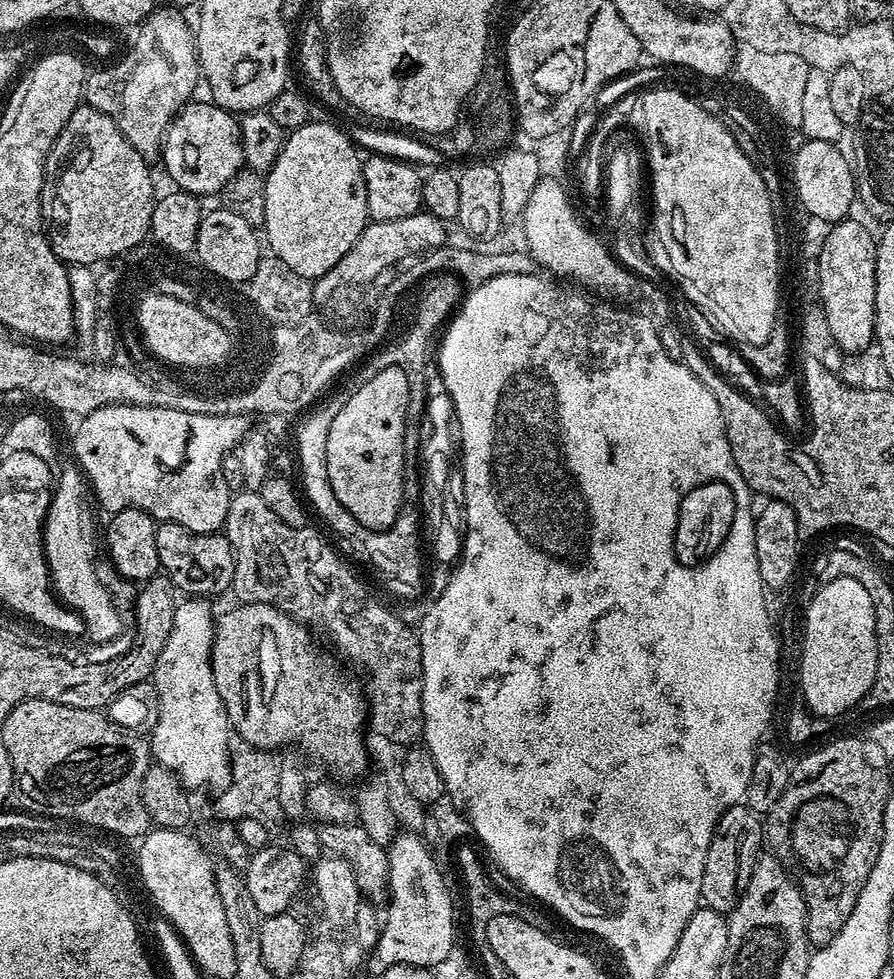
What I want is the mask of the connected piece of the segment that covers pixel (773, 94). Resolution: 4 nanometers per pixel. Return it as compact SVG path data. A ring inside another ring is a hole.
M748 42L737 47L734 52L734 72L740 75L740 80L752 92L757 92L759 98L771 111L781 125L791 129L799 129L802 122L802 98L805 95L806 78L810 67L798 54L775 52L769 48L761 48Z

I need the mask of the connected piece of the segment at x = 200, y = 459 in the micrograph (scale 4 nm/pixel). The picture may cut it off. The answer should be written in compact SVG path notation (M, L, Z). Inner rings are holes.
M107 404L77 424L80 425L72 448L105 513L140 508L157 522L186 526L191 532L220 532L225 527L230 493L223 478L223 460L250 431L249 417L195 415L181 408L158 408L155 404Z

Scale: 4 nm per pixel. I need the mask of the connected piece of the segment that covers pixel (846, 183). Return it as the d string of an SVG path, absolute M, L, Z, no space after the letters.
M805 139L793 160L791 181L795 184L795 199L800 200L809 217L839 222L847 217L851 204L858 199L853 161L838 148L830 141Z

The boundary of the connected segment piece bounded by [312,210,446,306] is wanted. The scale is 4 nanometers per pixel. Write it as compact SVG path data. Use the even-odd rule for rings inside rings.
M423 210L410 214L406 218L394 218L390 222L381 220L372 220L362 230L358 242L342 254L342 259L330 266L326 274L322 274L312 285L312 302L316 306L324 306L331 301L337 292L357 286L367 286L373 282L379 281L380 275L387 268L392 268L395 264L403 265L413 258L424 256L432 249L440 248L446 244L444 238L445 221L438 217L430 215ZM403 260L406 260L403 262Z

